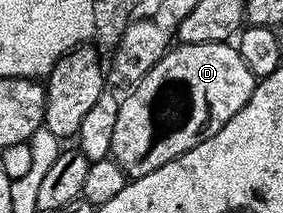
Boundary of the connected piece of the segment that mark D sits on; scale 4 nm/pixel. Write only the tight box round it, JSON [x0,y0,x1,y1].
[109,43,256,178]

